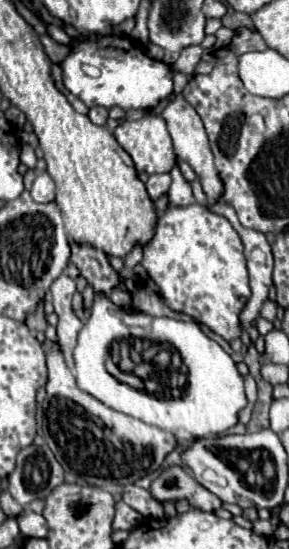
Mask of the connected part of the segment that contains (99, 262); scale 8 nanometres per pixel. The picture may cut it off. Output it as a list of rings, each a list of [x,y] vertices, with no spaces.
[[[72,246],[72,262],[96,294],[108,296],[120,284],[120,274],[112,268],[108,256],[92,246]]]

